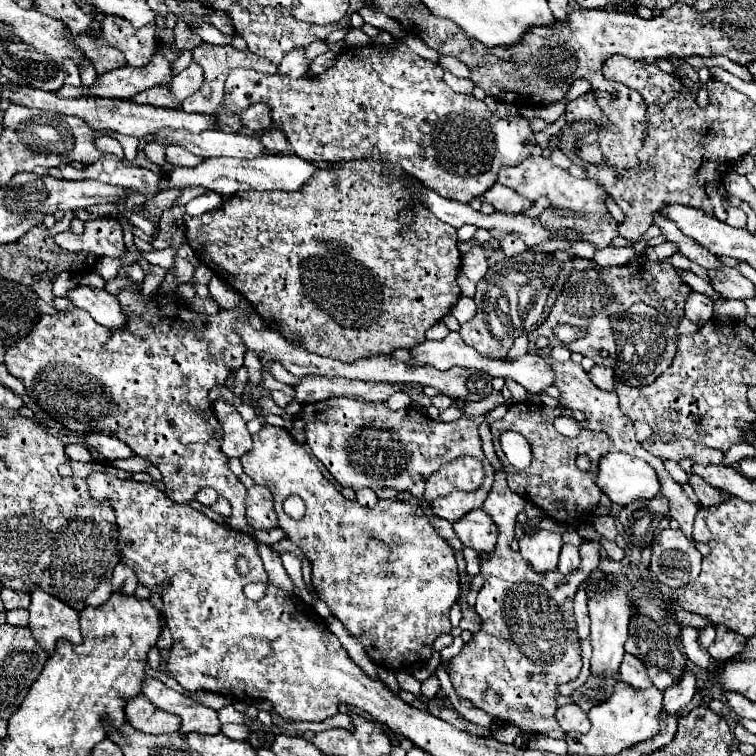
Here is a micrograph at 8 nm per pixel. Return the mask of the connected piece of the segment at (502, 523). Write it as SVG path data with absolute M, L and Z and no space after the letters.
M501 470L495 474L495 484L483 504L483 509L492 517L497 528L499 538L493 552L479 552L479 564L481 564L481 576L487 584L477 594L475 610L483 618L481 632L477 632L467 646L463 646L461 654L451 658L449 666L449 678L457 690L459 696L471 700L477 708L485 710L493 718L497 718L503 724L515 724L523 728L525 732L539 732L547 734L551 738L563 738L565 732L559 728L555 720L555 696L557 686L571 682L581 672L581 648L577 642L577 630L575 630L575 616L573 616L573 596L581 582L599 566L601 542L599 540L585 540L579 546L581 566L573 574L559 574L559 572L547 572L547 574L535 574L529 564L521 558L519 552L511 550L513 530L517 524L517 514L525 510L525 500L509 490L505 472Z

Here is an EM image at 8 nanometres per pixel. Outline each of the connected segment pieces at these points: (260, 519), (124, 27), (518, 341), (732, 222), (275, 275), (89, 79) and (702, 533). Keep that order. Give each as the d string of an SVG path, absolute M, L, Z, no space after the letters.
M253 486L247 490L247 522L255 530L273 530L277 528L277 516L273 510L273 498L269 488Z
M105 16L101 20L103 36L99 36L99 46L111 46L123 52L129 66L139 68L151 62L155 48L159 48L159 40L155 36L155 26L147 24L143 28L133 28L127 20L119 16Z
M523 334L523 336L515 338L515 342L513 342L511 350L509 350L509 358L517 358L517 356L523 356L523 354L527 352L527 344L529 344L529 340L527 340L527 334Z
M727 206L727 212L729 212L729 218L727 218L727 224L729 226L745 226L747 224L747 214L741 210L741 208L731 208L731 206Z
M351 160L337 164L335 170L323 170L317 172L307 184L303 184L297 192L239 192L233 198L229 198L221 208L207 212L203 216L185 216L185 236L193 252L203 260L205 266L209 266L215 274L219 274L231 288L237 288L241 296L245 296L255 312L263 318L265 326L285 336L289 342L305 348L307 352L329 356L343 362L353 362L363 356L373 354L391 354L397 348L411 348L415 344L425 342L425 332L437 324L457 302L459 298L459 286L455 282L461 266L461 252L457 248L457 230L451 228L451 224L443 224L441 220L435 220L435 216L423 216L413 208L413 224L403 226L399 222L399 212L409 206L409 196L401 188L401 178L395 176L391 170L375 172L373 168L397 168L397 164L391 162L379 162L379 160Z
M83 56L83 60L87 60L87 68L79 68L81 82L83 82L83 86L91 86L95 82L95 78L97 78L97 72L93 68L93 62L87 56Z
M701 506L697 516L695 516L695 528L693 528L693 538L695 542L709 542L711 534L709 534L709 528L705 524L705 518L707 518L707 508Z

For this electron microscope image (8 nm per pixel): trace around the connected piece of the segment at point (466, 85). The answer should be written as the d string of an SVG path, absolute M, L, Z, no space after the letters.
M445 72L445 76L443 76L443 80L455 90L455 92L463 92L463 94L469 94L471 90L473 90L473 82L471 80L465 80L465 78L457 78L457 76L453 76L451 72Z

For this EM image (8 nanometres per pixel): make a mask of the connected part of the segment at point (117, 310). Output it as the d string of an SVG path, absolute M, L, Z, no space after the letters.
M79 286L73 292L67 294L71 298L71 302L81 308L87 310L91 314L91 318L107 328L125 328L127 326L127 316L119 304L119 300L109 294L107 290L97 290L91 286Z

